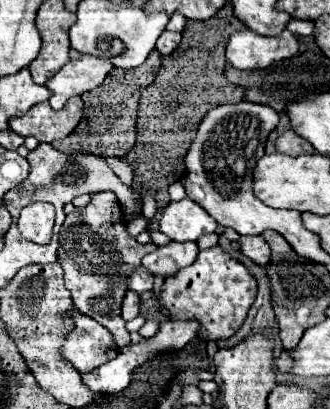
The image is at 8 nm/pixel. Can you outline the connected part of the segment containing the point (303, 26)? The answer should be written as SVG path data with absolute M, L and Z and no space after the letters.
M292 18L292 20L288 22L286 30L294 32L294 36L312 36L314 24L312 24L310 20L296 20L296 18Z

